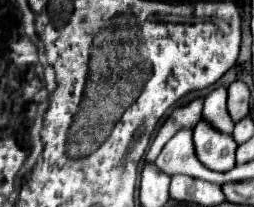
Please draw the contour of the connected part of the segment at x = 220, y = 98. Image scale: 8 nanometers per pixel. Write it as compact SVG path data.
M216 88L208 94L208 98L204 100L202 120L212 124L212 128L216 128L222 134L232 134L234 122L226 110L226 88Z

